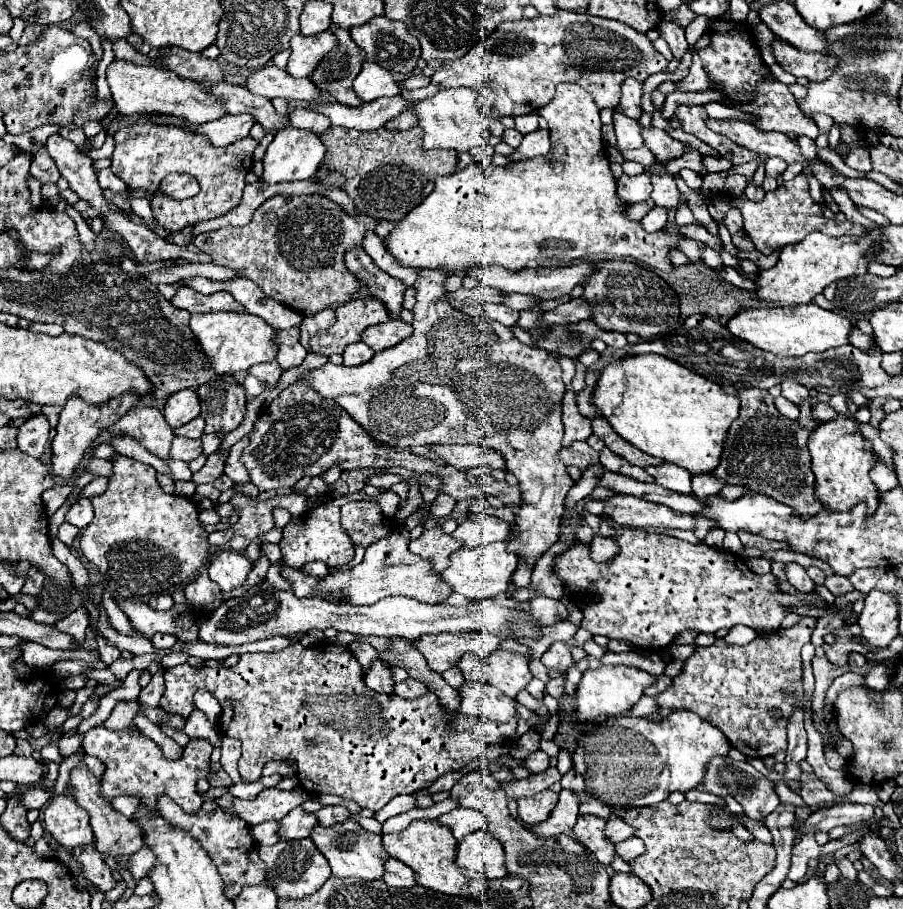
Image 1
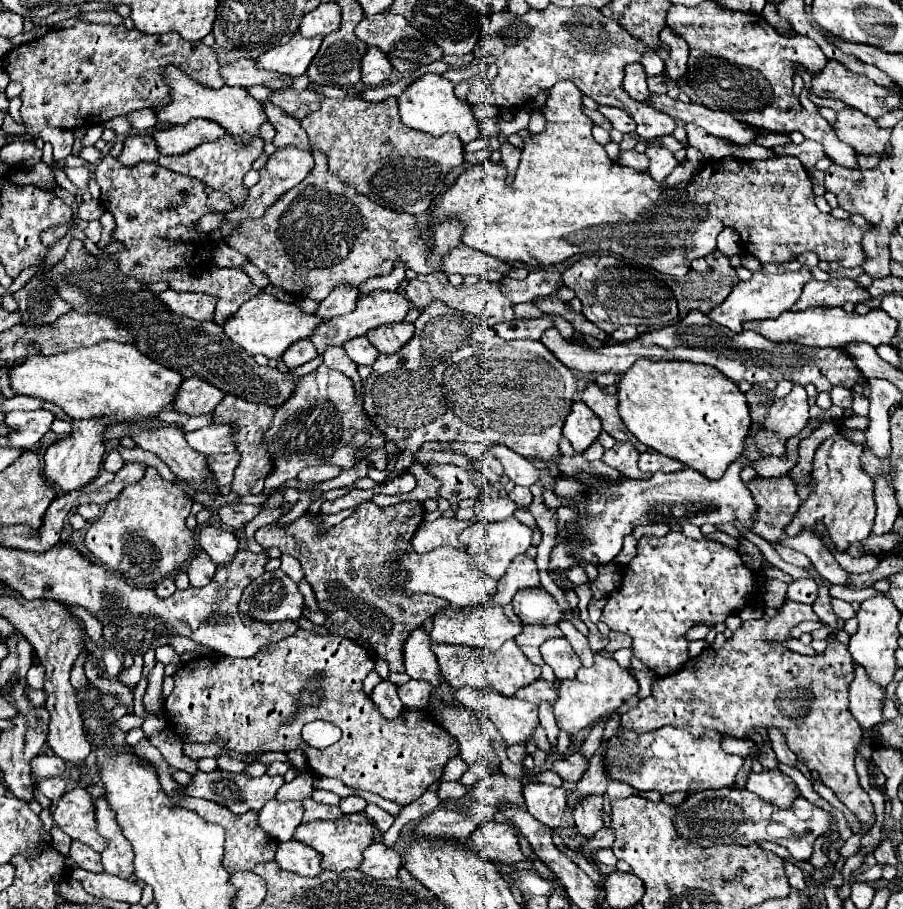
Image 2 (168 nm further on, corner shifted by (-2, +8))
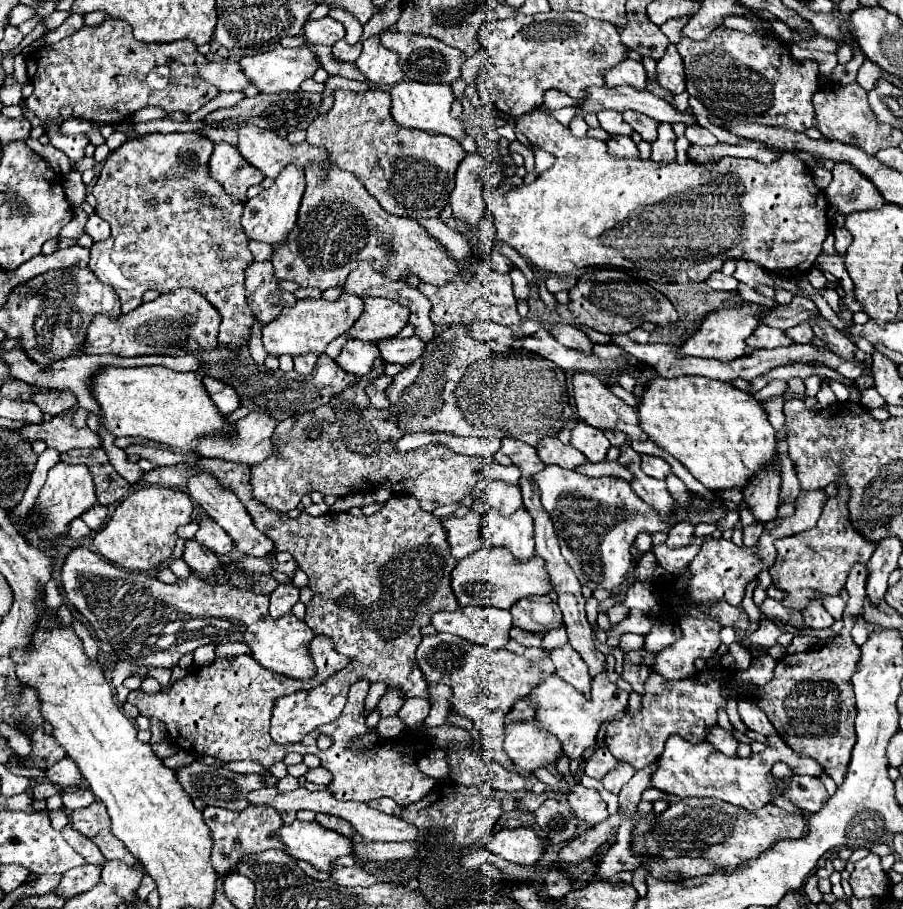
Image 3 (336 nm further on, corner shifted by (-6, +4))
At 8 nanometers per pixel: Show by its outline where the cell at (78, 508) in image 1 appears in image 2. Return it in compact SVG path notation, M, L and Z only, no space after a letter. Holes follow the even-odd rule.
M85 503L85 505L79 505L79 507L77 507L77 513L83 515L87 521L91 521L91 519L99 517L101 507L99 507L99 505L93 505L93 503Z

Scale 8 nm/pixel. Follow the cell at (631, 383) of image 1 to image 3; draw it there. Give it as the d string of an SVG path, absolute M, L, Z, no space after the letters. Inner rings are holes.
M687 375L677 379L653 377L645 383L641 401L637 405L639 427L647 433L647 437L681 461L687 471L699 479L709 491L725 491L731 487L745 487L749 477L765 467L775 457L775 429L767 421L767 413L761 409L759 401L753 395L733 387L731 383L715 381L709 377Z

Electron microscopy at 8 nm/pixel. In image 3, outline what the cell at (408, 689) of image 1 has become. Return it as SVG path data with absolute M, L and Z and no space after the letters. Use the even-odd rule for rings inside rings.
M407 697L403 707L399 709L399 715L409 727L419 727L429 715L429 701L421 697Z

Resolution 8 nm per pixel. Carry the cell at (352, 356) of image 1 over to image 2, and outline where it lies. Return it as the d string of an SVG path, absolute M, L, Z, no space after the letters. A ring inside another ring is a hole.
M355 337L355 339L349 339L343 349L347 351L347 355L357 363L357 365L367 365L371 367L379 355L379 351L369 343L367 337Z

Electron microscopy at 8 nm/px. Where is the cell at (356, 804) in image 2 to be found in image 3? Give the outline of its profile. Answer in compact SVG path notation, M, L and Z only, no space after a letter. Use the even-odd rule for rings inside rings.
M381 797L381 799L375 799L375 801L369 801L369 807L371 809L377 809L377 811L383 811L387 815L393 815L393 817L399 817L403 807L399 807L393 799L389 797Z

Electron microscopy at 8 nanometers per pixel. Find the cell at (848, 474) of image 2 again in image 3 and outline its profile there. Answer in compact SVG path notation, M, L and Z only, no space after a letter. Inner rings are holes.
M839 479L837 497L829 497L825 501L821 517L813 529L775 541L777 559L771 567L771 577L775 579L775 585L779 589L789 593L783 605L801 611L807 605L807 599L817 597L815 591L839 595L839 591L845 587L845 579L851 565L857 561L867 563L869 555L873 555L875 545L853 527L849 519L847 501L849 501L849 485L843 479Z

